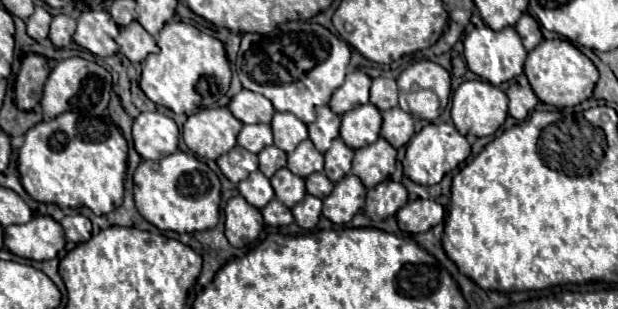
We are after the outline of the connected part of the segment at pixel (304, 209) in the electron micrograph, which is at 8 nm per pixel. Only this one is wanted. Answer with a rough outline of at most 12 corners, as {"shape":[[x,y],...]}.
{"shape":[[307,194],[291,208],[303,230],[317,226],[321,200]]}

